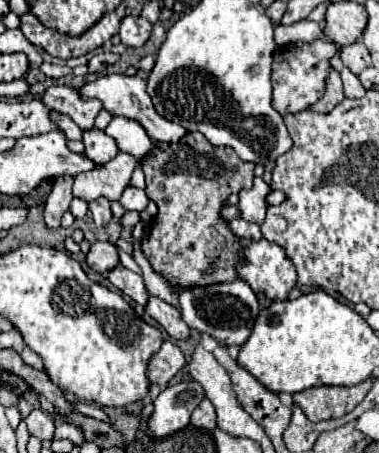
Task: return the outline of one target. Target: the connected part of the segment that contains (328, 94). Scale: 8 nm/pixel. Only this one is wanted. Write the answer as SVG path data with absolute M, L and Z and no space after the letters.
M331 70L329 72L329 78L327 78L327 90L325 90L325 96L311 106L313 112L331 112L331 108L335 108L341 100L345 98L343 94L343 82L341 82L341 76L337 70Z

